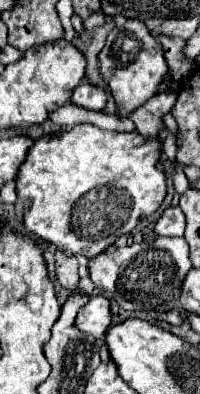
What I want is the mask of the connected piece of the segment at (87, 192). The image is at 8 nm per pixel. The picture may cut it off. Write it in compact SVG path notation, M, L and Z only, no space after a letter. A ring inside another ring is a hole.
M76 125L70 131L62 131L62 135L48 135L42 137L38 141L34 141L34 145L30 147L26 161L20 165L18 177L16 177L16 191L18 197L24 201L24 225L28 233L34 233L36 237L62 247L64 251L68 251L70 255L98 255L102 251L106 251L110 245L114 245L114 241L118 239L118 235L128 235L144 217L152 215L164 201L166 197L166 175L164 171L158 167L160 165L160 157L162 157L162 139L154 139L154 137L142 137L140 133L132 131L132 133L116 133L116 131L102 131L96 125Z

